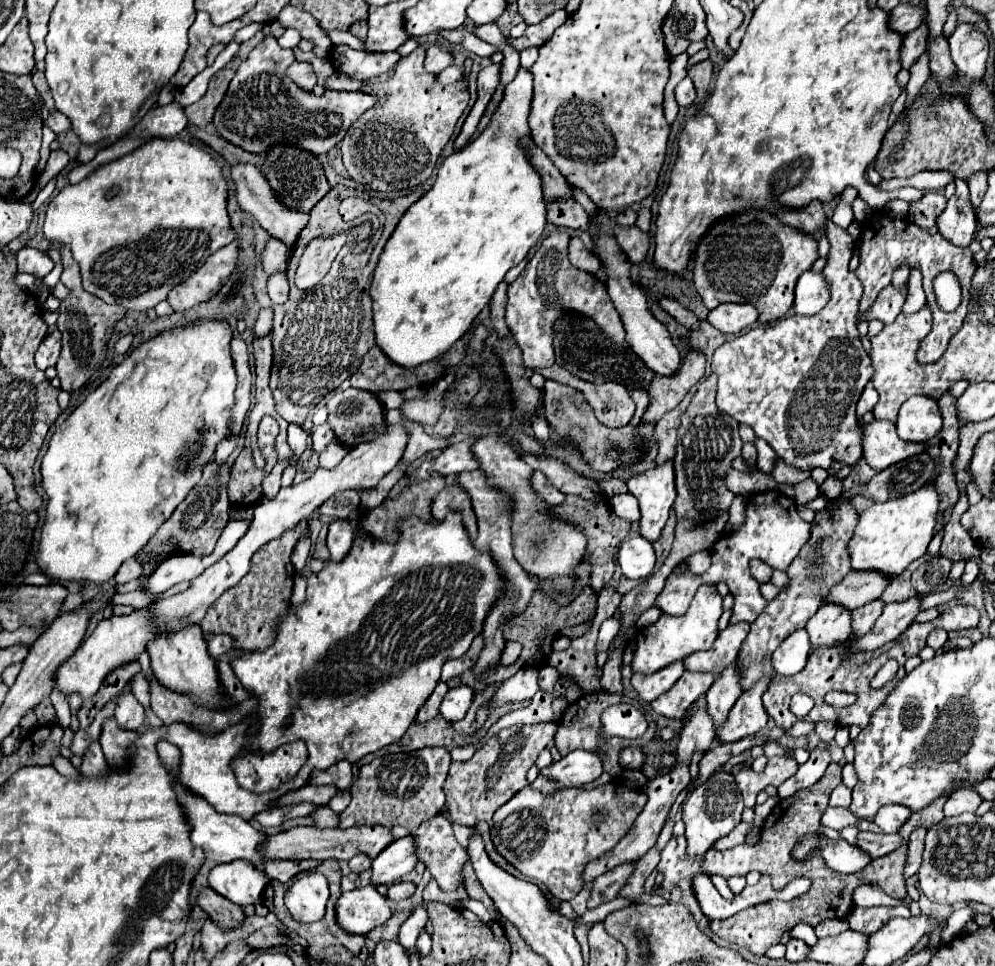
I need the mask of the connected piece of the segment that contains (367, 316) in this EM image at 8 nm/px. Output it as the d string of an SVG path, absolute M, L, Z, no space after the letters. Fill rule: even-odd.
M336 186L310 210L308 226L302 230L292 250L290 266L286 271L290 288L288 302L282 306L274 306L274 330L272 330L274 364L272 364L272 376L270 376L270 390L274 394L276 412L286 422L294 422L302 426L308 412L328 392L332 392L346 378L350 378L358 370L362 356L376 344L374 320L372 320L372 298L368 292L372 284L376 260L378 260L378 254L382 252L382 246L394 232L398 220L418 198L420 198L420 192L414 192L410 196L402 196L396 200L378 200L378 198L370 198L366 192L358 192L348 186ZM348 196L362 196L366 200L372 200L386 216L382 240L374 248L370 262L362 270L344 270L342 259L349 252L344 252L343 247L333 261L328 276L320 284L316 284L310 290L296 288L295 273L304 248L310 240L314 236L330 236L330 234L344 231L344 222L338 212L338 206Z

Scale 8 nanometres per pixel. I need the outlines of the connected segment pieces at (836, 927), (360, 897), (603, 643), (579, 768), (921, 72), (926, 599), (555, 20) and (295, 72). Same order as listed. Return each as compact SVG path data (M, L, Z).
M830 918L830 920L824 920L824 922L820 922L818 926L814 926L818 938L836 936L836 934L842 934L842 932L848 930L848 928L850 928L850 926L848 926L848 920L846 920L846 918Z
M362 886L352 892L342 892L336 902L336 922L348 934L368 934L392 916L384 896L374 886Z
M608 618L600 626L600 634L598 634L598 640L596 640L596 652L608 650L608 644L612 642L612 638L614 638L616 632L618 632L618 620L616 618Z
M574 750L562 760L554 762L550 768L544 768L542 772L550 778L554 778L560 788L574 788L582 786L586 782L596 780L602 774L602 754L600 752L588 752L588 750Z
M924 52L912 66L910 66L910 82L908 82L908 98L904 102L904 106L908 106L908 102L914 102L918 90L922 88L922 84L930 78L930 70L928 70L928 58L930 58L930 52Z
M952 585L948 590L937 594L920 594L922 596L922 610L944 604L951 600L957 594L957 585Z
M556 10L546 20L528 26L528 30L524 32L522 38L512 38L512 46L516 46L518 50L524 50L528 46L542 46L554 34L558 26L566 22L566 18L568 18L568 12L566 10Z
M294 62L286 70L286 74L298 88L302 88L306 92L312 92L312 88L316 86L316 74L314 74L310 62Z

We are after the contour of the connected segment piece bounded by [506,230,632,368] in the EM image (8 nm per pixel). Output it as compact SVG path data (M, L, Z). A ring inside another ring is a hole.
M564 230L550 232L540 248L534 252L524 272L518 276L514 284L508 286L508 306L506 306L506 324L512 332L514 342L522 350L524 364L528 368L544 368L554 364L554 322L560 320L560 314L584 314L600 326L604 337L613 343L632 351L625 342L626 333L622 318L614 308L608 288L596 276L574 268L568 260L568 244L570 236Z

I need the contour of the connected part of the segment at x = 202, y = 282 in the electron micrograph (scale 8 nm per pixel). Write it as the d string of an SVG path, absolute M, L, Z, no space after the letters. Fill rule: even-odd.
M234 240L232 244L220 248L214 252L208 262L192 274L186 282L174 286L168 294L168 302L174 310L188 310L198 302L210 300L212 294L220 290L224 280L232 274L236 266L236 256L238 256L238 242Z

